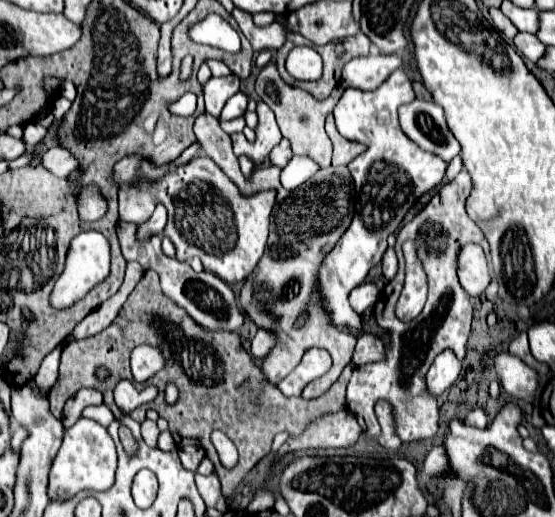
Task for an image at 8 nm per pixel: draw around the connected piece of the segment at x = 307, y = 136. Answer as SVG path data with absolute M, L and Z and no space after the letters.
M271 61L261 69L261 73L255 81L255 91L257 91L259 99L265 101L273 109L282 136L291 141L295 155L309 155L309 157L317 159L317 163L321 167L331 165L331 141L325 133L325 121L341 98L344 92L343 87L336 87L328 98L317 100L299 87L285 85L281 75L277 73L275 63Z

